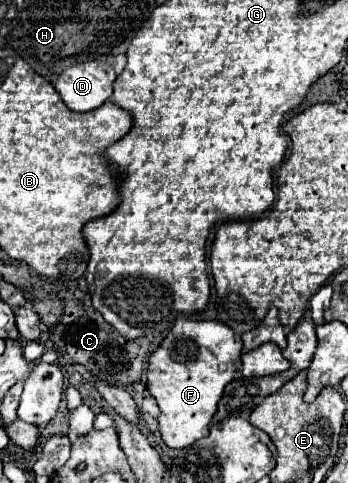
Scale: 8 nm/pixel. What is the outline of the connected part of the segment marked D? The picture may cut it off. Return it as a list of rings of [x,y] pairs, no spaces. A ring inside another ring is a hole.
[[[93,60],[69,66],[55,82],[61,100],[73,112],[89,112],[105,104],[113,94],[117,74],[111,64]]]

